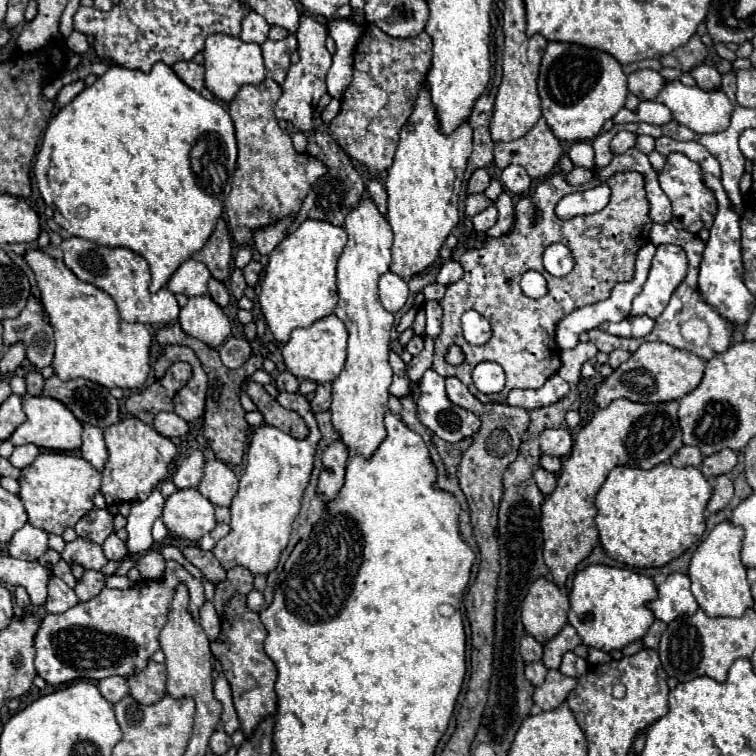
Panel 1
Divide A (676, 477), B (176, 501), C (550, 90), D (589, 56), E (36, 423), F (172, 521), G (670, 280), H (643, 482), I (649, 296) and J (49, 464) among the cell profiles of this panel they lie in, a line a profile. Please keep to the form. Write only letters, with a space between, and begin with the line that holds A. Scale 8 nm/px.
A H
B F
C D
E
G I
J

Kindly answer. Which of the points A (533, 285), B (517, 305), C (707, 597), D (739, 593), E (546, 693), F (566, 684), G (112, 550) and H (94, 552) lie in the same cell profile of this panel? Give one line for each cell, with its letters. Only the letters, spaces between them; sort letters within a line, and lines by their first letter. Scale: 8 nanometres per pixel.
A
B
C D
E F
G
H

